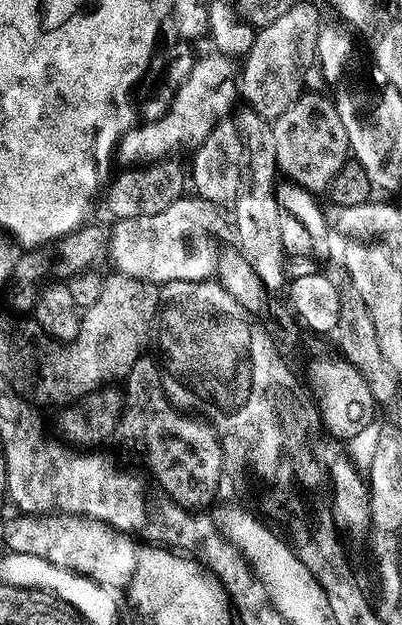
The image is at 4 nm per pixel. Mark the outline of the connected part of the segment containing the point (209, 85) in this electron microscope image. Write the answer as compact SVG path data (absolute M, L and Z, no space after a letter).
M213 54L203 59L202 56L195 58L192 73L184 85L180 85L168 113L164 113L160 121L135 125L127 135L122 136L116 152L117 162L124 163L122 165L147 165L181 156L181 151L194 153L218 123L231 118L234 98L237 100L240 95L236 86L240 67L231 56Z

